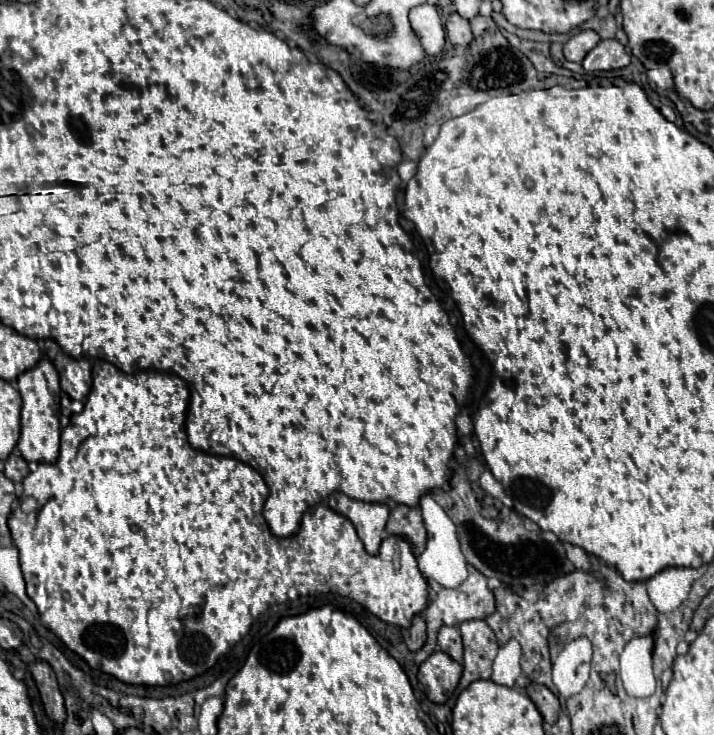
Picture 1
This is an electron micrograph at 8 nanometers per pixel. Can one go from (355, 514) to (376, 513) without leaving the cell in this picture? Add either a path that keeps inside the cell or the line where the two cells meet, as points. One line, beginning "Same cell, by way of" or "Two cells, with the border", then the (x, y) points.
Same cell, by way of (365, 516)

